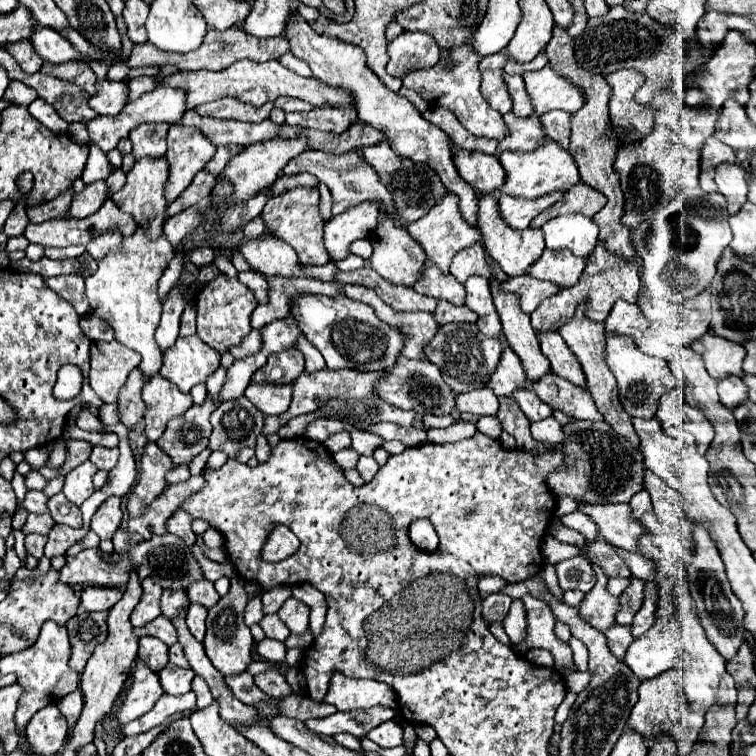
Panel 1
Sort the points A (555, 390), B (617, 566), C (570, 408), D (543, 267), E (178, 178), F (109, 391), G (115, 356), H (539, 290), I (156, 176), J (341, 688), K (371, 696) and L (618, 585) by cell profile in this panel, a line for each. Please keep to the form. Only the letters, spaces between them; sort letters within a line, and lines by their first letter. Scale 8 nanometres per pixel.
A C
B
D
E
F G
H
I
J K
L

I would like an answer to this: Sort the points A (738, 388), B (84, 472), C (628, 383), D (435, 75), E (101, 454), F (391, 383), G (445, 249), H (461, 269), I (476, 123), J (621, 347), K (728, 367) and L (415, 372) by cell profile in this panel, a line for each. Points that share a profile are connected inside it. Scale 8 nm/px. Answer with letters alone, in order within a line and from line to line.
A
B
C J
D I
E
F L
G
H
K

